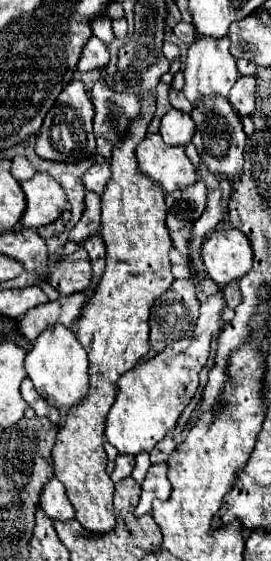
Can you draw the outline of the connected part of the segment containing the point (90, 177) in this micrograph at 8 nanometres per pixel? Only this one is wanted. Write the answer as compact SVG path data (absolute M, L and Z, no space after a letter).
M103 161L103 163L95 163L95 165L91 165L89 171L83 175L85 189L95 191L97 195L103 193L105 185L109 183L109 179L111 179L111 165L109 165L109 161Z

